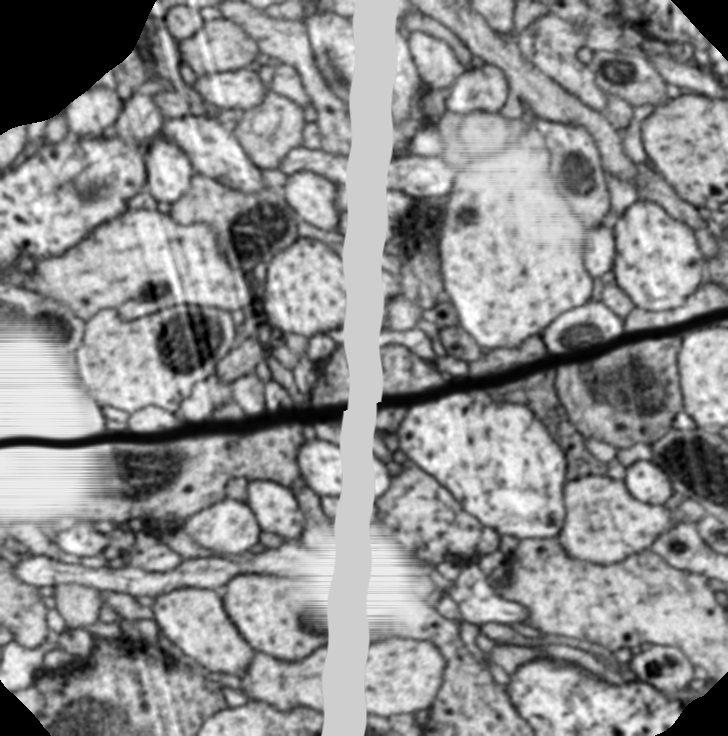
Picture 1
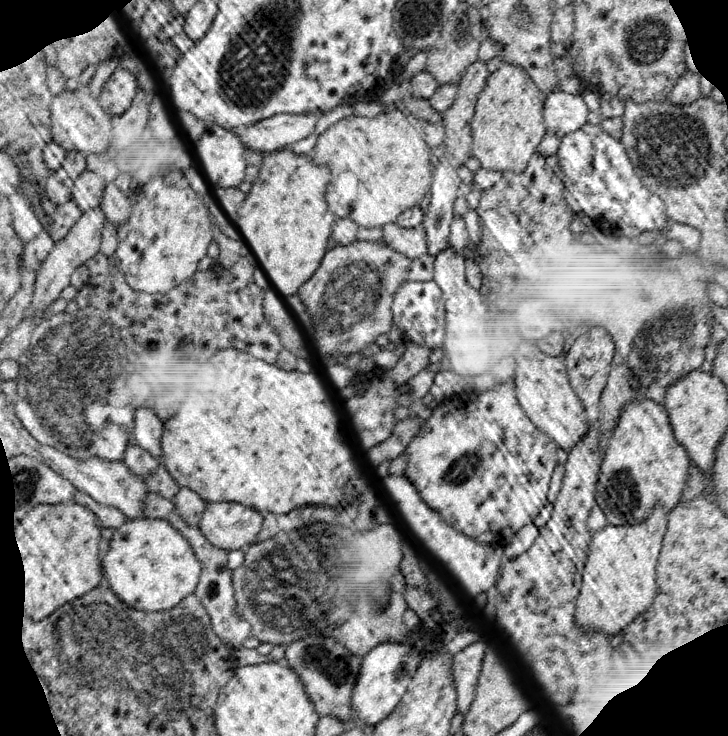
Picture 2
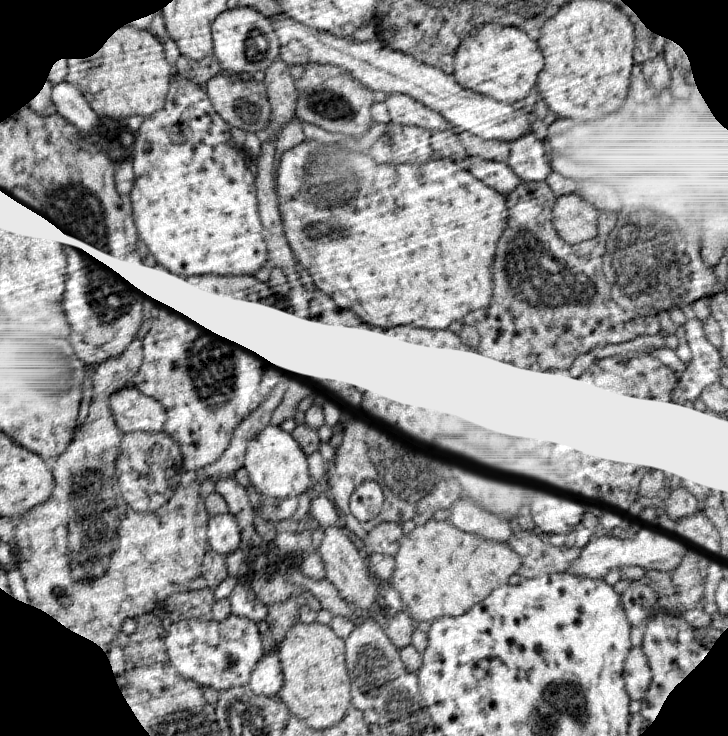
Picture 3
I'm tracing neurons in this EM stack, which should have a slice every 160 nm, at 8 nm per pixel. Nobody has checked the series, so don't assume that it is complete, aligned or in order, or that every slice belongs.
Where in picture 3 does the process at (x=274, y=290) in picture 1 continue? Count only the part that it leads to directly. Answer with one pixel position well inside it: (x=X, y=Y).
(x=411, y=418)

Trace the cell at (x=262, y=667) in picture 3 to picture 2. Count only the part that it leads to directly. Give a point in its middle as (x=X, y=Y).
(x=564, y=113)

